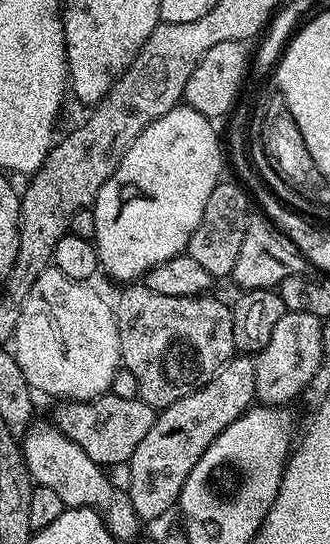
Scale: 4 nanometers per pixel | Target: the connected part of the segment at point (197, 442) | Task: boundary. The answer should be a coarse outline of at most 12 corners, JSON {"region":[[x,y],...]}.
{"region":[[235,355],[155,416],[128,462],[143,522],[173,510],[200,455],[255,404]]}

